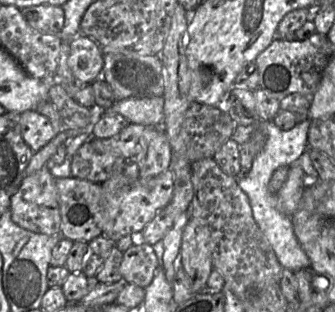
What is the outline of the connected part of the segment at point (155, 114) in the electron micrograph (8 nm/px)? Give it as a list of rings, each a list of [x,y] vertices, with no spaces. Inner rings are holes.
[[[163,96],[150,98],[126,98],[116,101],[111,110],[124,116],[129,123],[161,126],[164,120]]]

